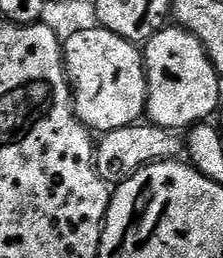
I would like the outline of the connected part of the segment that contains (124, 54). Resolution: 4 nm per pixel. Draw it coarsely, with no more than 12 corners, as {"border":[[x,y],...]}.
{"border":[[96,25],[63,41],[73,111],[130,127],[149,96],[142,48]]}

